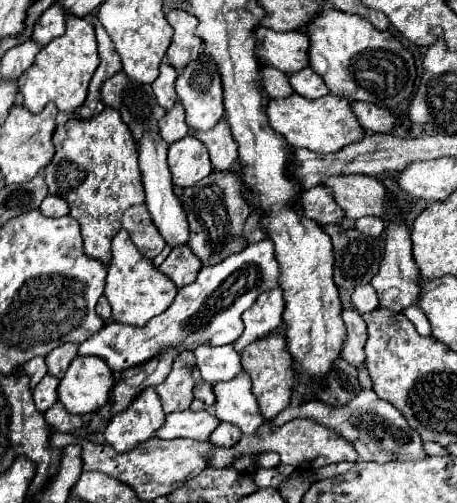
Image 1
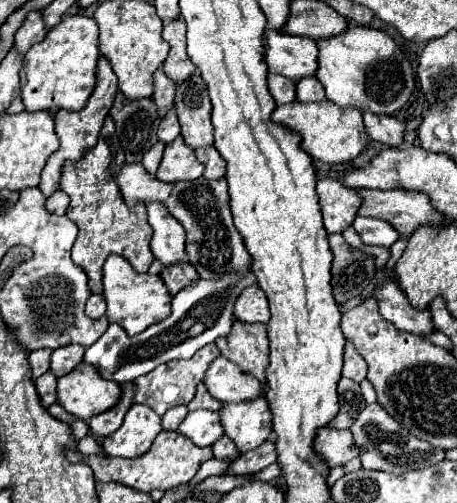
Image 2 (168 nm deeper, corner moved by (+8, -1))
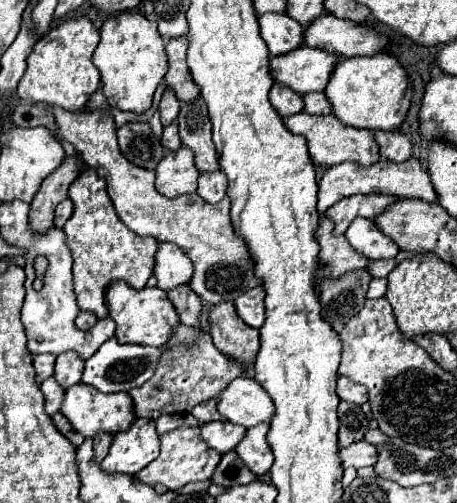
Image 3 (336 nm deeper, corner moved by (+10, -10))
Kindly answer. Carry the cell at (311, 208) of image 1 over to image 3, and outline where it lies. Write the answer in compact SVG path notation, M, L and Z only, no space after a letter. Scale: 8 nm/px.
M357 194L337 202L325 214L335 222L335 234L343 234L353 222L353 218L357 216L375 218L397 200L399 196L391 196L391 194Z

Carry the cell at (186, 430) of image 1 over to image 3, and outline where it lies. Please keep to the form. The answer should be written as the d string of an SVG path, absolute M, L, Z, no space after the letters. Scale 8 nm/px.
M209 422L201 426L201 438L221 454L235 450L235 446L243 440L245 432L247 432L245 426L233 422Z

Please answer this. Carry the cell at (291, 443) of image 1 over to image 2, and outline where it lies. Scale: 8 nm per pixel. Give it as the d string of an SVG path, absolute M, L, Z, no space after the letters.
M321 427L315 435L315 453L327 463L327 467L339 467L359 455L349 429Z

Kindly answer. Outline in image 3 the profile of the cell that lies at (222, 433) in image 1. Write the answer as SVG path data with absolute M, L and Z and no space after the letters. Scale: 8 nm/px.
M227 452L223 454L213 478L211 478L211 484L217 484L217 486L235 486L235 484L247 484L247 482L253 482L255 476L251 474L251 470L241 462L241 458L235 454L235 452Z

